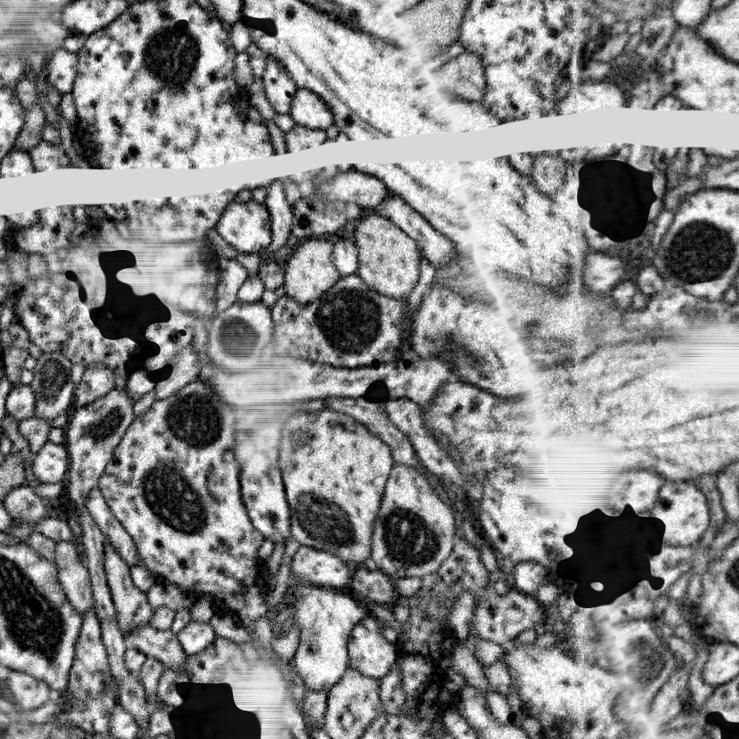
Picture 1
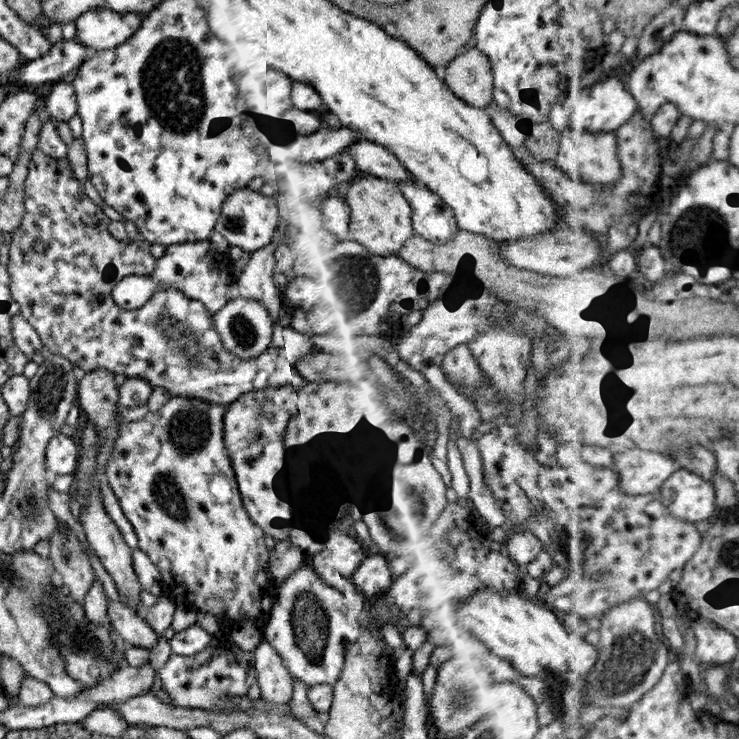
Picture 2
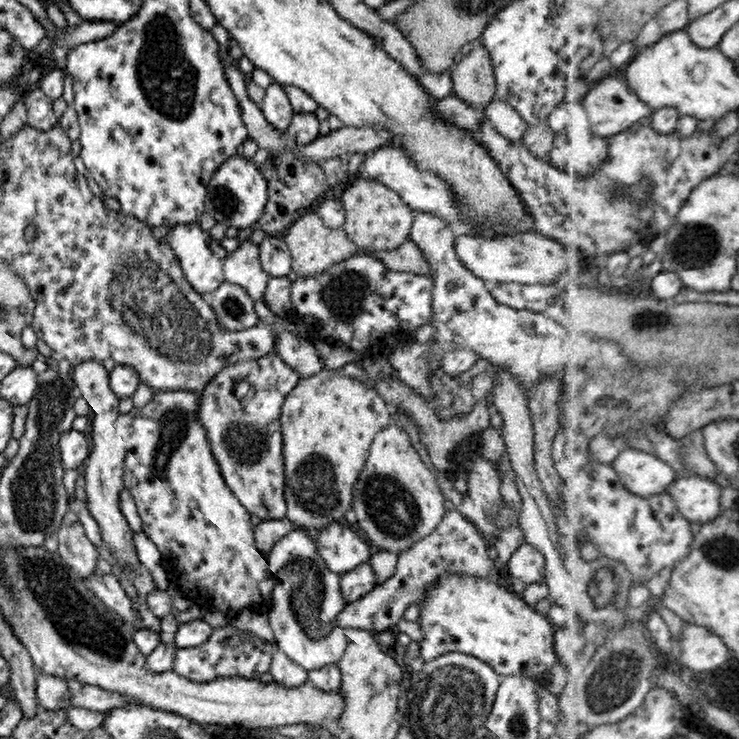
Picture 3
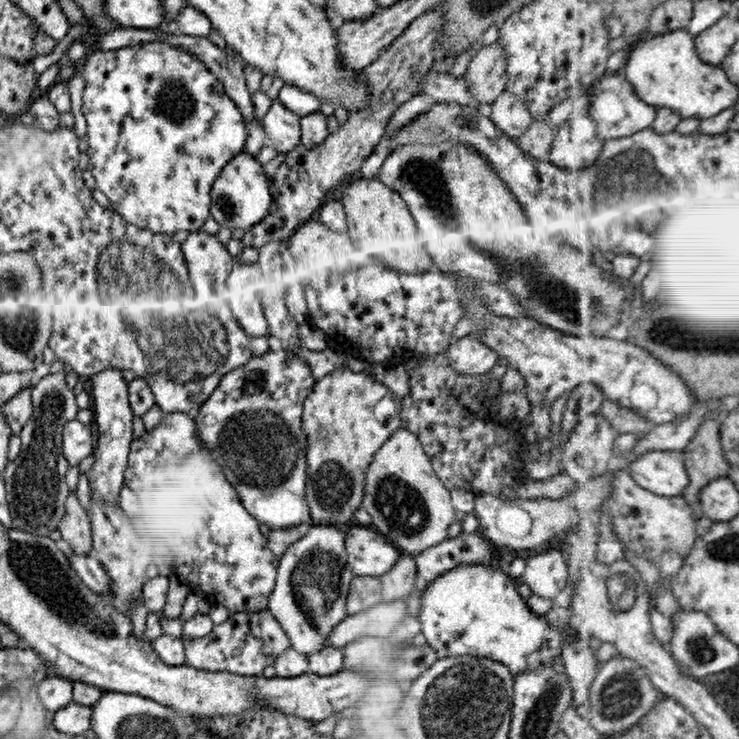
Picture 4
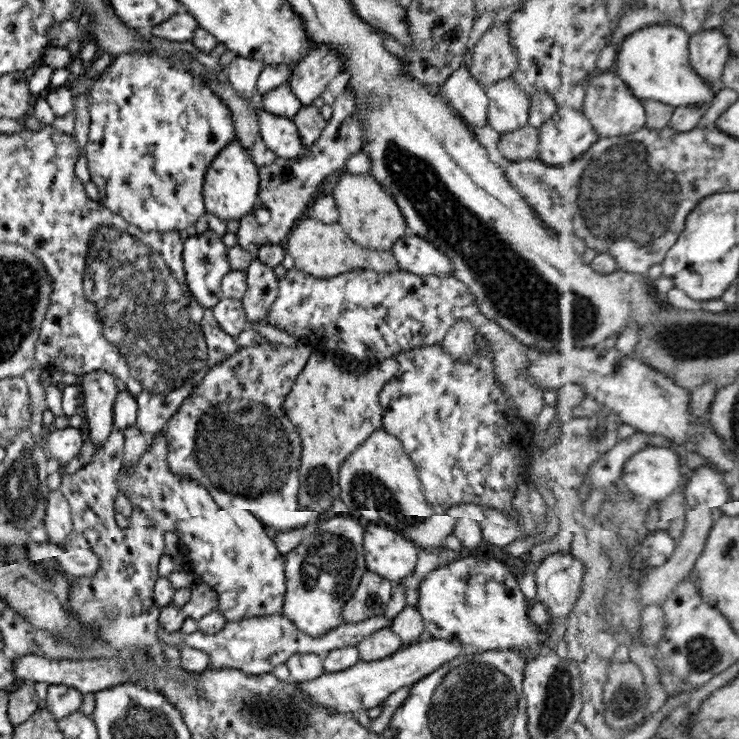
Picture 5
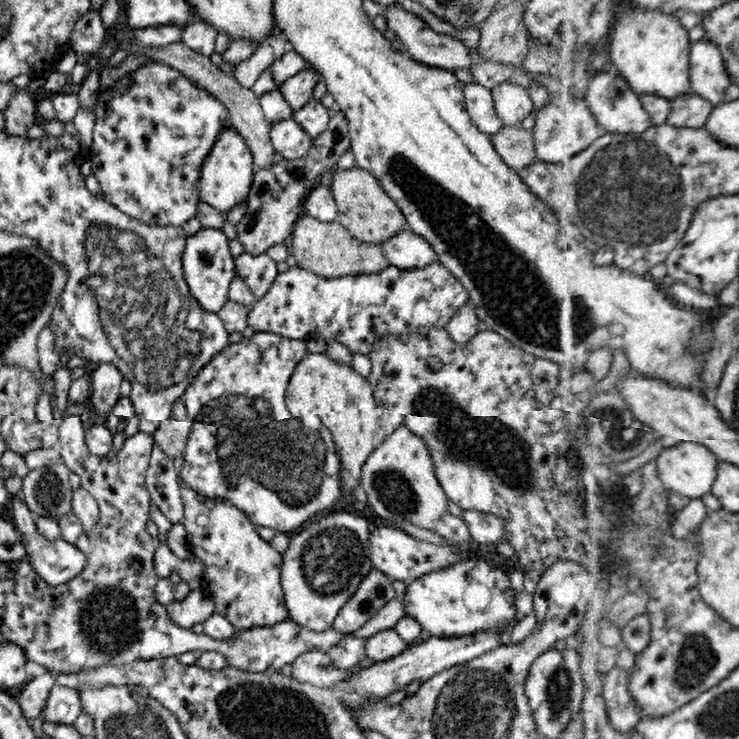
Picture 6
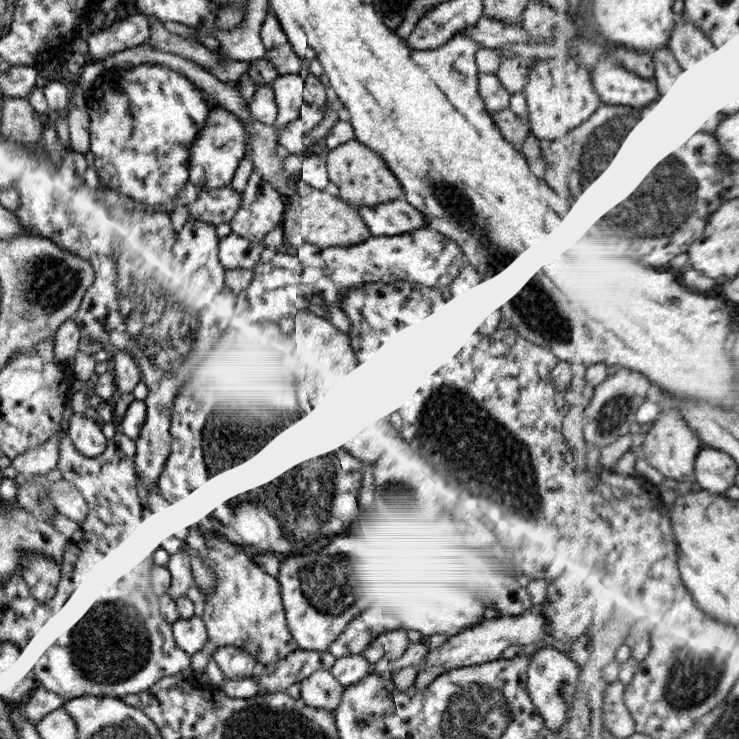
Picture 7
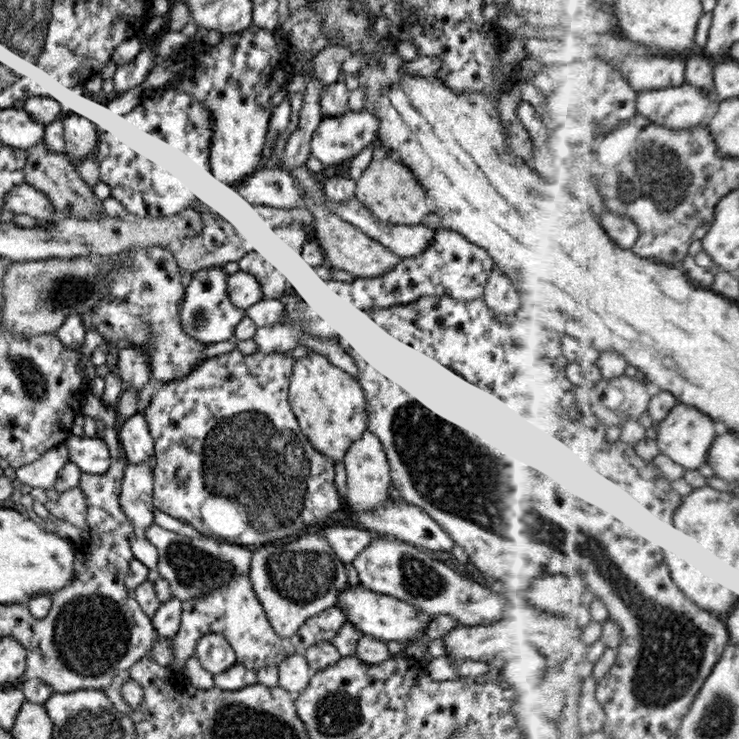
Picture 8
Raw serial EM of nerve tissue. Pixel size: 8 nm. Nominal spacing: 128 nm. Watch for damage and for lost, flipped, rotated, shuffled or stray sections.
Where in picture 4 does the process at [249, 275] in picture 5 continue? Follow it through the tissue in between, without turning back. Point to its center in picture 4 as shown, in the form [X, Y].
[282, 326]

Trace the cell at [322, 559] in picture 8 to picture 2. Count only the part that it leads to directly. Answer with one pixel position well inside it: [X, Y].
[312, 627]

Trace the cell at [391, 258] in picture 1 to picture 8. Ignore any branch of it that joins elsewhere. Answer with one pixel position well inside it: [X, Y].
[388, 189]

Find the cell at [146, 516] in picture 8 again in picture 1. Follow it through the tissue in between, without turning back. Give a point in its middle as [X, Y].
[70, 311]

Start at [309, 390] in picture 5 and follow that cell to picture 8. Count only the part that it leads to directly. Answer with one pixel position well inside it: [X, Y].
[330, 408]

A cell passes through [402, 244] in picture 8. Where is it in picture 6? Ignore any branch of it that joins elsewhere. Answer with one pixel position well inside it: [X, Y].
[407, 250]

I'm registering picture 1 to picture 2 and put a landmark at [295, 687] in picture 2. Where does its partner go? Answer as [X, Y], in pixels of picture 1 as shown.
[294, 682]

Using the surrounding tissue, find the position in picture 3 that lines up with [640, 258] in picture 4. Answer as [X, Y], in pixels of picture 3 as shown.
[627, 253]

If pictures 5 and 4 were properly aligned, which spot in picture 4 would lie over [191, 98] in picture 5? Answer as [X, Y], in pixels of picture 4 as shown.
[199, 98]

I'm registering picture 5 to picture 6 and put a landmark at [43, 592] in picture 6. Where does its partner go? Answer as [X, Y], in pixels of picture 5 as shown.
[43, 590]

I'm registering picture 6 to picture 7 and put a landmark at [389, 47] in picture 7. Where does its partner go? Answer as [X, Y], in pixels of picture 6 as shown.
[389, 66]

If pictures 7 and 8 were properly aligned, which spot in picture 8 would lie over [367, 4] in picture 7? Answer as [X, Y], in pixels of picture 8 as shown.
[389, 18]

